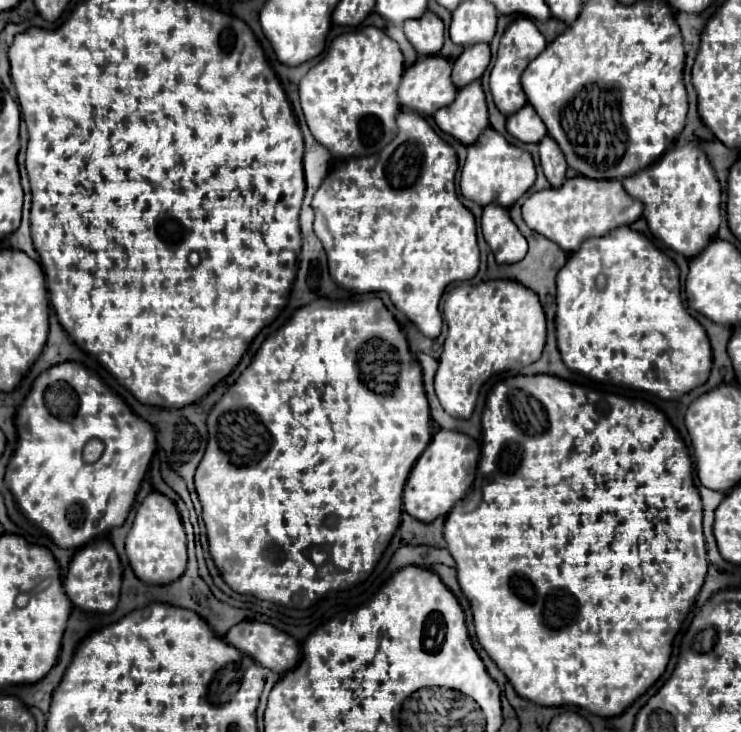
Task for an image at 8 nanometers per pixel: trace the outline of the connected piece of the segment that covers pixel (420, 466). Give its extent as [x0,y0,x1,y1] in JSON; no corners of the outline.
[404,430,480,522]

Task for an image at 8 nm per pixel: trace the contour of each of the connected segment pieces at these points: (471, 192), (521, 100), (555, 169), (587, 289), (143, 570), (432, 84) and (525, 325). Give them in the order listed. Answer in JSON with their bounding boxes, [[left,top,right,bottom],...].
[[460,128,536,208],[490,18,546,114],[538,136,568,188],[556,226,712,398],[126,492,186,584],[398,56,458,116],[436,280,546,418]]

